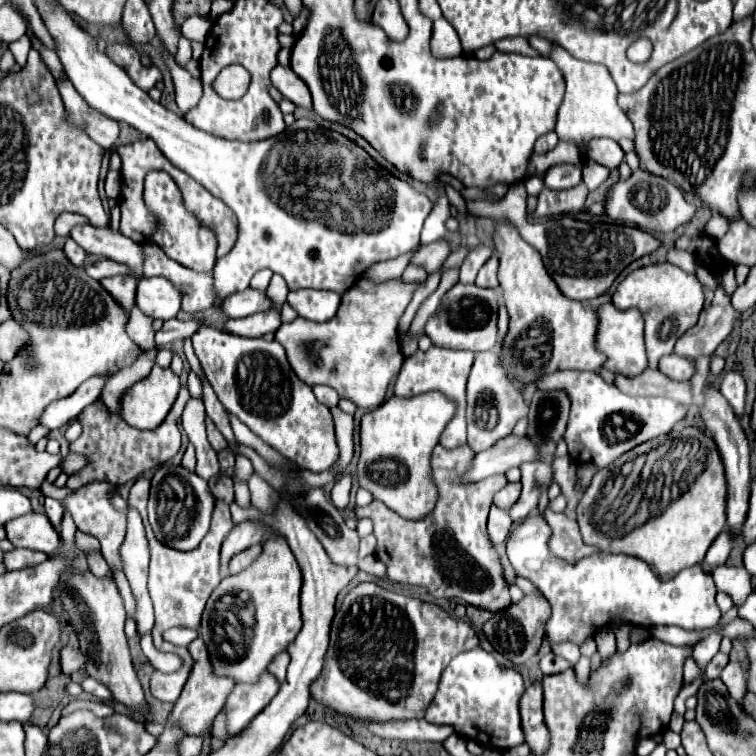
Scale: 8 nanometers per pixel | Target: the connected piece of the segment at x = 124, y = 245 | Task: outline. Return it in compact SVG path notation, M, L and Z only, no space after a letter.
M92 225L74 227L70 237L86 251L108 257L116 263L126 265L130 271L136 273L138 279L144 277L144 251L140 243L124 237L122 233L112 233L106 229L98 229Z

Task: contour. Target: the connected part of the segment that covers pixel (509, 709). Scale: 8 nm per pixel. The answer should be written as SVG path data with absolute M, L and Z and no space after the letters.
M482 647L456 655L442 671L438 691L426 709L424 719L432 725L450 725L464 739L478 739L482 747L504 751L524 743L520 721L520 697L524 679L516 669L500 665Z

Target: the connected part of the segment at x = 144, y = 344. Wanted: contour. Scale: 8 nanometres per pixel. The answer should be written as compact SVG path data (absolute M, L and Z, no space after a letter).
M132 307L130 311L132 319L128 319L128 335L142 347L142 351L150 351L156 347L154 343L154 327L152 327L152 317L144 315L138 307Z

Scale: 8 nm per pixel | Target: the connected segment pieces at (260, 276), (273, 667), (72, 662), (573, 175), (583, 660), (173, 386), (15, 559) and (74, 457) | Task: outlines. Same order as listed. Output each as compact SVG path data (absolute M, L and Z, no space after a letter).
M262 269L262 271L258 271L258 273L252 277L250 287L264 291L264 289L268 287L268 283L270 283L270 277L272 277L272 271L270 271L270 269Z
M284 651L284 655L276 657L276 659L268 665L268 671L278 679L280 685L286 681L286 667L288 667L288 663L290 663L290 657L288 657L288 653Z
M64 647L60 655L62 655L60 665L62 665L62 671L64 671L64 673L74 673L74 671L78 671L78 669L86 671L86 663L88 663L88 659L84 657L84 653L82 653L80 649Z
M556 165L544 175L544 185L552 191L572 189L578 183L582 183L582 167L574 165Z
M581 656L578 664L575 667L575 672L576 672L578 681L583 686L586 686L588 683L589 674L590 674L590 660L585 656Z
M154 367L146 379L138 381L124 393L120 417L136 429L156 429L164 421L168 411L172 409L178 389L180 389L180 377L176 373L172 373L172 369Z
M14 549L10 553L4 555L4 563L8 567L8 571L18 571L18 569L26 569L26 567L36 567L38 563L46 561L48 555L40 553L40 551L30 551L30 549Z
M69 452L61 464L62 472L71 476L85 467L87 463L85 456Z

